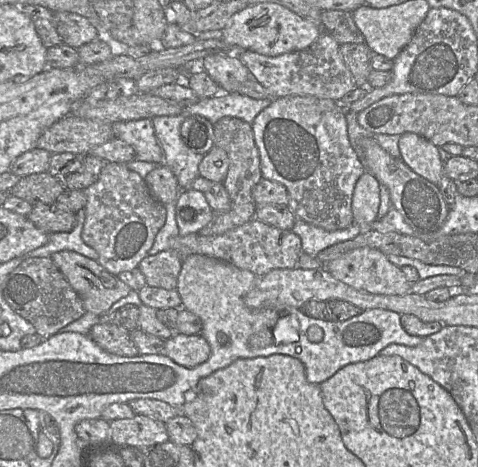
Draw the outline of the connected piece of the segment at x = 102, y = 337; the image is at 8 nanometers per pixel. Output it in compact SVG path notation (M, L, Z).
M111 323L95 324L90 338L103 350L118 356L135 357L139 352L130 338L130 332Z

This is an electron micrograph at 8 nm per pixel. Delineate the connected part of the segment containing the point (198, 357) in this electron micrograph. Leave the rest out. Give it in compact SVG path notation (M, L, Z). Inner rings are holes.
M174 333L165 341L164 355L183 367L195 367L206 361L210 354L210 346L201 334Z

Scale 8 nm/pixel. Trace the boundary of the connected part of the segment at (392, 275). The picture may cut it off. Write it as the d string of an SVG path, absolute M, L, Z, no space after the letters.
M374 248L354 249L323 264L324 268L337 280L371 294L404 295L410 292L412 286L401 268L390 262L386 254Z

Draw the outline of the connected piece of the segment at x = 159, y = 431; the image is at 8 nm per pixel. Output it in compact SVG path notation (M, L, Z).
M144 415L110 422L110 443L120 447L148 447L169 441L164 422Z

